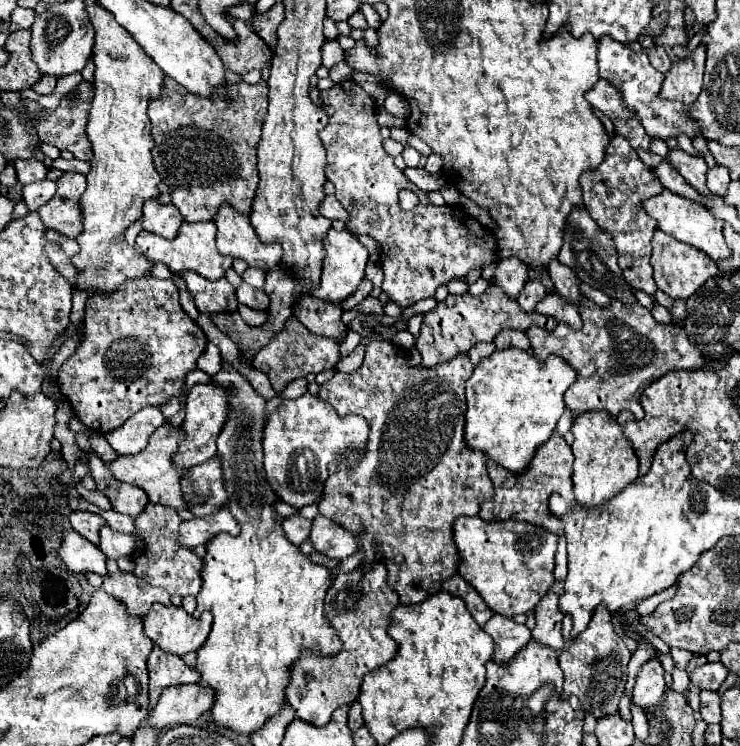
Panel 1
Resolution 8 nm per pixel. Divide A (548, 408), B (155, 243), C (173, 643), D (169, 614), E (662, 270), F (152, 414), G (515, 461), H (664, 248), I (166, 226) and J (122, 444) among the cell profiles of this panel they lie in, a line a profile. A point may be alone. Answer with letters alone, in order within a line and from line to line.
A G
B
C D
E H
F J
I

